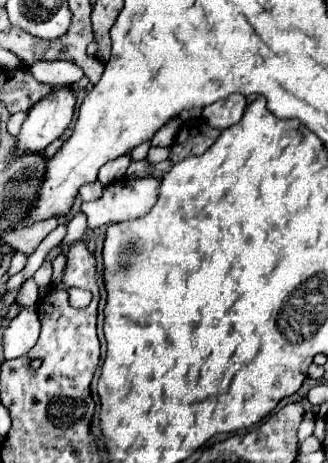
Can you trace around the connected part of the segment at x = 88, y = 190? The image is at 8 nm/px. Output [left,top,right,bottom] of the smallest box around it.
[79,182,103,202]

